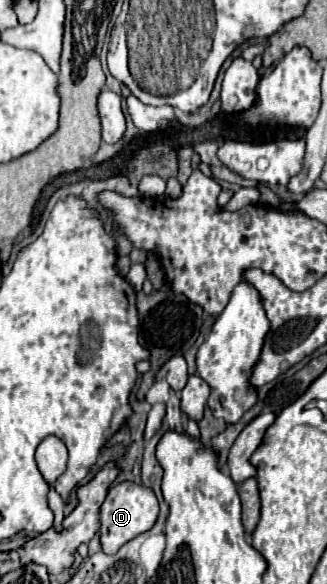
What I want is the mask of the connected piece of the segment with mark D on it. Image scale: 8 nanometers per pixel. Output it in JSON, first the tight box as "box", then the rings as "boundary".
{"box":[100,481,158,555],"boundary":[[[122,481],[118,485],[114,485],[106,499],[104,505],[100,507],[100,545],[102,551],[112,555],[116,553],[124,543],[128,543],[130,539],[134,539],[136,535],[152,529],[152,525],[156,523],[158,517],[158,501],[156,495],[152,493],[152,489],[144,487],[144,485],[136,485],[132,481]]]}

